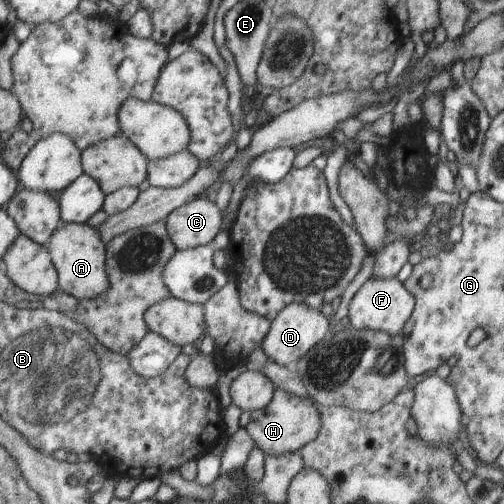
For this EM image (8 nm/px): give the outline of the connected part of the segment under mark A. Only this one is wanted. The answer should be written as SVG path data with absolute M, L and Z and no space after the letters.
M61 223L51 233L45 249L50 253L50 258L57 270L58 289L75 297L77 301L95 298L109 285L103 238L91 226L85 223Z

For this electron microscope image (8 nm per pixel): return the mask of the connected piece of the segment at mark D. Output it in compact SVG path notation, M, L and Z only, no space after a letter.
M294 302L285 306L277 316L273 317L260 346L268 360L277 365L292 367L325 337L325 332L327 332L327 320L323 318L321 312L317 312L317 309L312 309L305 303Z

